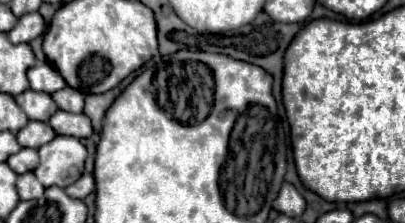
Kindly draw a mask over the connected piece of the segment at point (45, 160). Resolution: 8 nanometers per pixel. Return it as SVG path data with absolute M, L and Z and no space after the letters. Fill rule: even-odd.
M56 135L54 141L42 145L38 149L40 165L34 175L44 187L68 187L72 185L84 171L86 147L68 135Z

